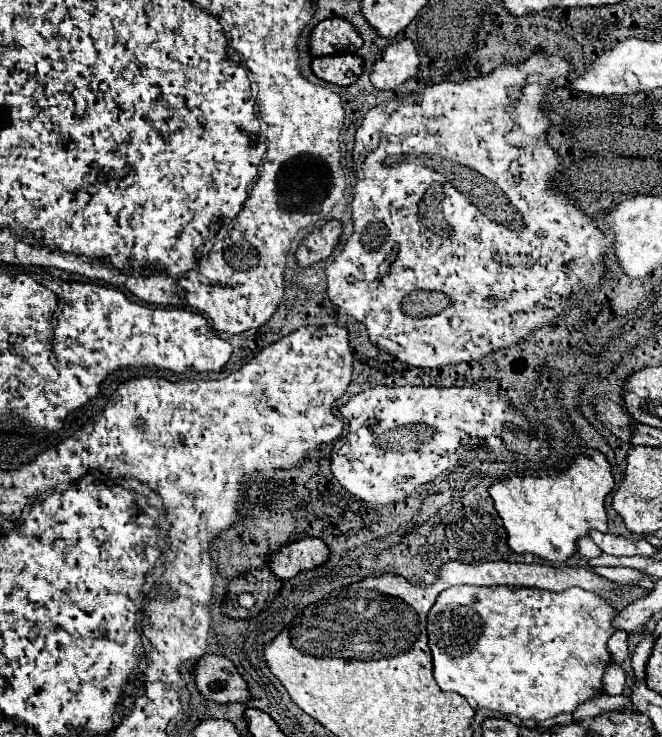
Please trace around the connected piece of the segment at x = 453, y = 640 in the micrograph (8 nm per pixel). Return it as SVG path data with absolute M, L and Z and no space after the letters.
M456 585L446 591L442 591L434 603L434 607L428 613L428 645L432 649L432 659L434 659L434 679L442 691L454 691L462 695L472 707L488 707L504 717L518 717L522 721L532 719L532 721L544 721L550 717L556 717L560 713L574 713L578 705L598 697L604 693L604 671L612 663L610 651L608 651L608 639L616 631L614 619L618 617L618 609L602 595L590 593L580 587L570 587L566 591L554 593L554 591L544 591L536 587L506 587L506 585L494 585L494 587L472 587L472 585Z

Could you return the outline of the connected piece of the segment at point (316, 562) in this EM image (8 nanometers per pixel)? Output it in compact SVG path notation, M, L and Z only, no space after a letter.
M304 539L292 545L284 545L276 557L272 557L270 569L280 579L292 579L304 571L316 569L328 561L328 545L320 539Z

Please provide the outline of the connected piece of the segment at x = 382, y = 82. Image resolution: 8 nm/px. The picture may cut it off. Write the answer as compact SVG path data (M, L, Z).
M402 39L390 43L382 51L378 61L374 63L374 71L370 79L378 89L394 89L412 75L416 75L418 67L420 67L420 55L416 51L414 41Z

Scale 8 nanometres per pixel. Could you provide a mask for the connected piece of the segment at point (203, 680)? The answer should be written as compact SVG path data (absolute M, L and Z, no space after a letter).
M222 655L202 657L194 673L200 693L210 701L248 703L252 697L248 683L244 681L244 677L238 673L236 665L228 657Z

